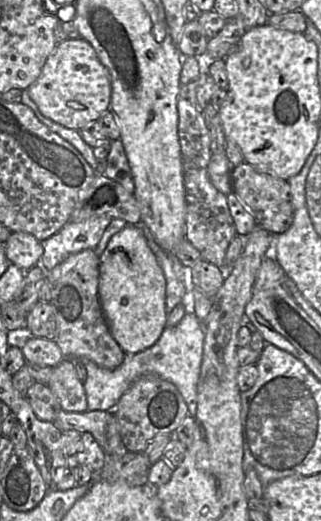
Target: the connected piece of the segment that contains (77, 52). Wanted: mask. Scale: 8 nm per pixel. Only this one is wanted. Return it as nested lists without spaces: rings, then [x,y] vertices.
[[[83,38],[58,42],[38,78],[28,87],[30,98],[40,112],[67,128],[81,130],[110,110],[111,77],[95,50]]]

